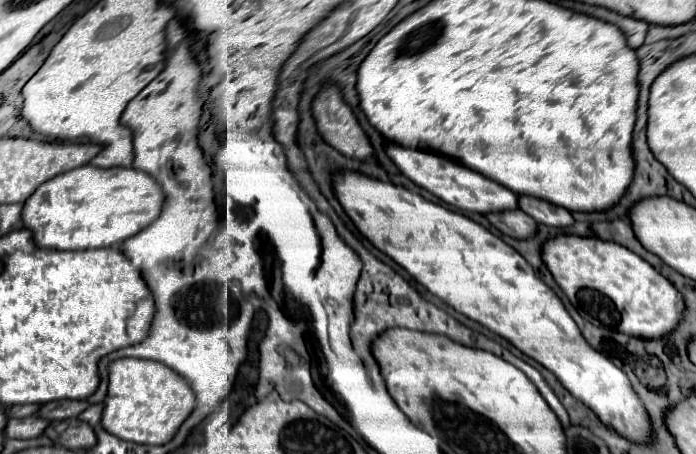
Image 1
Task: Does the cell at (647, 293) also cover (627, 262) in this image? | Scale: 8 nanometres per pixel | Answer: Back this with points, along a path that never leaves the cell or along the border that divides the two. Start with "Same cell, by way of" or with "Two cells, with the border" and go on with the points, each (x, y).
Same cell, by way of (643, 274)

